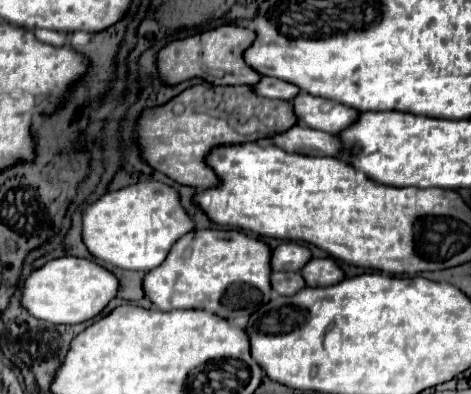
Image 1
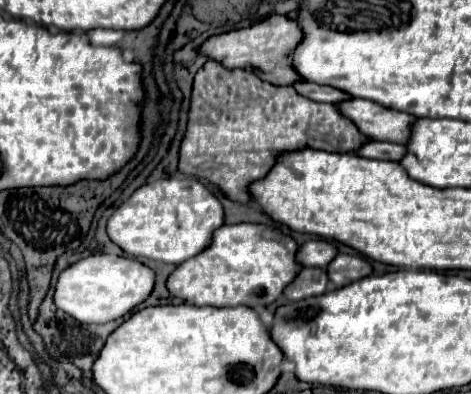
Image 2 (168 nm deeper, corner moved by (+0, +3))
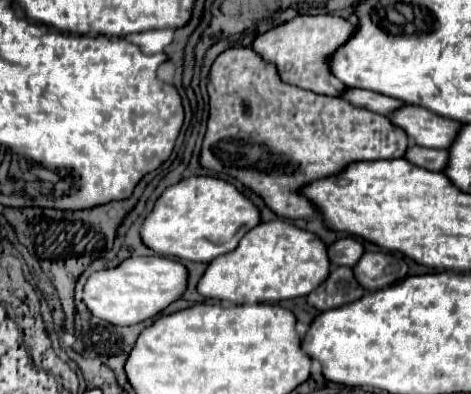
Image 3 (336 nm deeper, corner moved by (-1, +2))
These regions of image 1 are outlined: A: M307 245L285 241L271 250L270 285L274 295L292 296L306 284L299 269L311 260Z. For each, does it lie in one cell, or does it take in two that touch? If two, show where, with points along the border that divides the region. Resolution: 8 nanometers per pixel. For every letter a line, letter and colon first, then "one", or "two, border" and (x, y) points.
A: two, border (271, 271), (285, 271), (298, 271)

